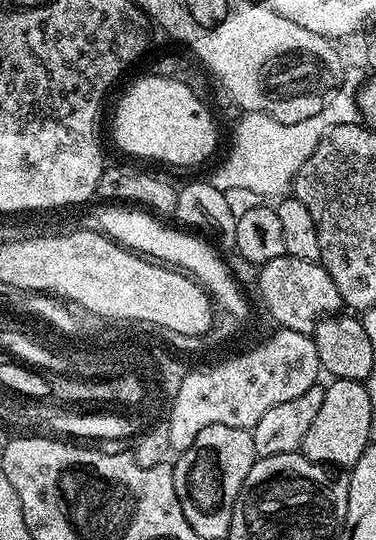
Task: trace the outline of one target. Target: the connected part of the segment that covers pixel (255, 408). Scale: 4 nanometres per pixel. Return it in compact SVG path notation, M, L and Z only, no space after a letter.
M283 329L273 332L269 339L262 340L257 347L241 355L232 355L209 367L196 365L194 373L182 380L168 415L173 452L190 449L194 437L206 425L256 427L258 421L262 421L262 413L274 409L274 405L282 405L282 401L294 401L294 397L302 397L306 389L317 386L319 379L316 378L322 375L322 368L312 336Z

